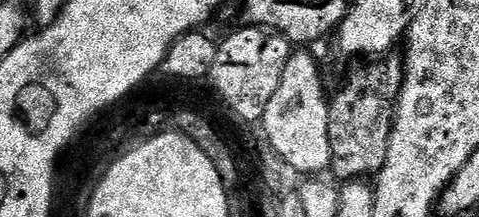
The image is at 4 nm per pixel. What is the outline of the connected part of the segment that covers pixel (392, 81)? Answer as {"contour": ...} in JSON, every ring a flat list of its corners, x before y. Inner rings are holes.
{"contour":[[382,57,370,61,373,63,362,70,351,71,349,79,338,88,337,95,332,95,329,103,329,135,333,153,331,174,334,174,334,179,361,180,376,175,383,168,397,97,405,78,402,59,393,57]]}

